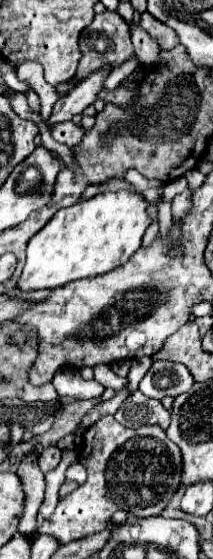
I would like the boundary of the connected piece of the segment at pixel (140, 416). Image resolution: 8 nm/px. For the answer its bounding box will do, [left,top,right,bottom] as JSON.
[114,390,170,428]

